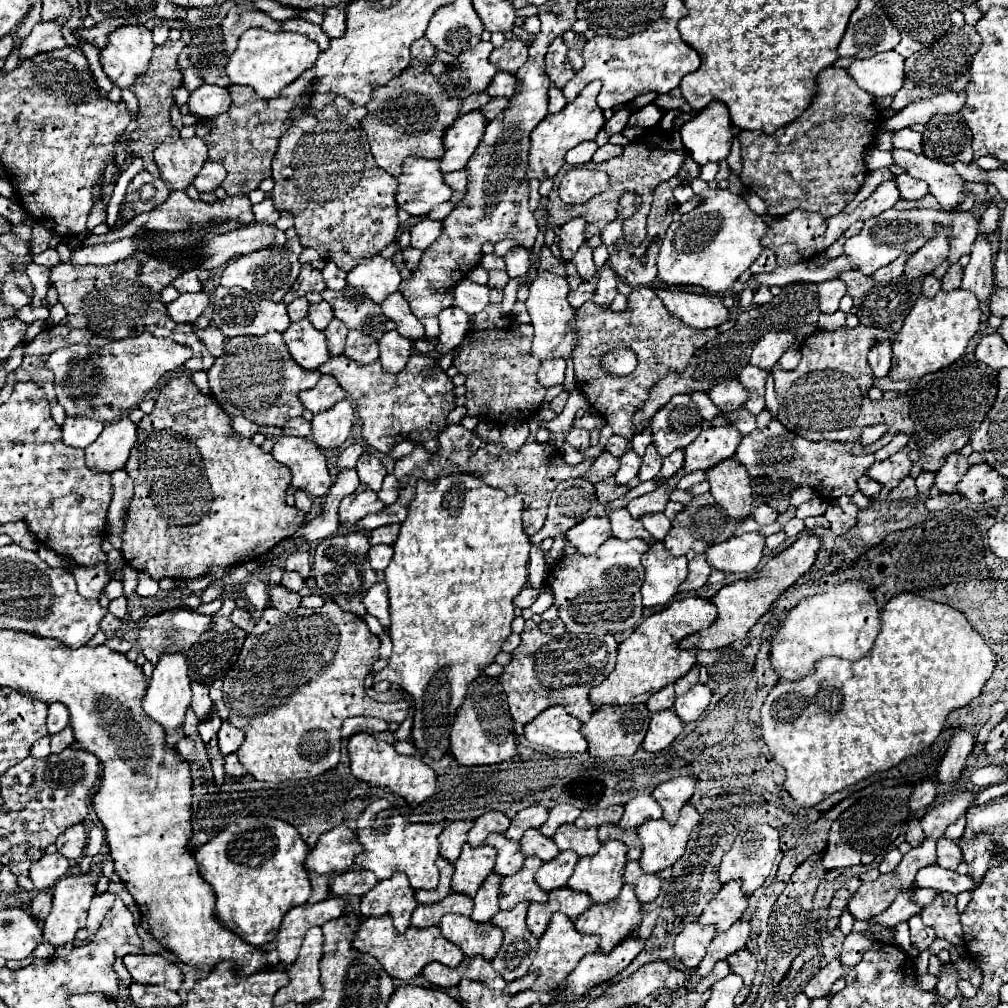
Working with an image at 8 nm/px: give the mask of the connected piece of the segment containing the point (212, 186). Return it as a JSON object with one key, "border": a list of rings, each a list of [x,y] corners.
{"border":[[[206,160],[206,164],[202,166],[200,174],[194,178],[192,184],[198,188],[198,192],[212,192],[222,184],[224,176],[226,176],[226,170],[220,162]]]}

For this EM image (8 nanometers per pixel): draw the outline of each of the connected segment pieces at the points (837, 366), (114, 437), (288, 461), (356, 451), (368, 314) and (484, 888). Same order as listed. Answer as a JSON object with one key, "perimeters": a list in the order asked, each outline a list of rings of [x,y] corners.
{"perimeters":[[[[858,324],[856,328],[838,328],[838,330],[816,330],[812,336],[808,336],[802,342],[802,362],[796,370],[792,372],[784,372],[778,366],[772,368],[774,374],[774,384],[776,384],[776,398],[778,398],[778,416],[776,420],[784,422],[784,426],[788,426],[788,430],[792,430],[794,434],[800,434],[802,438],[808,440],[838,440],[838,442],[852,442],[852,444],[860,444],[860,436],[864,432],[866,426],[876,426],[876,424],[888,424],[888,432],[880,438],[880,442],[884,444],[884,438],[894,436],[898,432],[914,432],[914,424],[910,420],[910,400],[908,396],[898,396],[890,402],[884,400],[870,400],[868,398],[868,388],[872,388],[874,384],[874,376],[872,370],[868,366],[868,352],[876,342],[884,342],[890,340],[892,332],[890,330],[878,330],[878,328],[870,328],[870,326],[862,326]]],[[[120,418],[116,422],[108,422],[102,430],[102,434],[96,438],[96,442],[92,442],[86,448],[86,464],[92,470],[102,470],[102,472],[114,472],[124,468],[130,448],[136,442],[136,424],[130,418]]],[[[280,436],[274,444],[272,454],[280,464],[286,464],[290,468],[294,488],[302,488],[302,490],[310,492],[310,496],[328,494],[328,488],[332,486],[332,478],[328,474],[326,456],[320,452],[320,448],[314,442],[310,442],[306,438],[300,438],[300,436]]],[[[350,444],[348,448],[344,448],[338,456],[338,468],[354,468],[362,452],[364,452],[362,444]]],[[[344,286],[342,290],[326,288],[322,298],[332,306],[334,316],[346,324],[346,328],[356,328],[376,340],[386,332],[386,316],[380,306],[374,304],[362,290]]],[[[492,872],[482,882],[478,894],[474,896],[474,912],[472,918],[476,922],[488,922],[500,908],[498,908],[498,894],[500,894],[500,874]]]]}

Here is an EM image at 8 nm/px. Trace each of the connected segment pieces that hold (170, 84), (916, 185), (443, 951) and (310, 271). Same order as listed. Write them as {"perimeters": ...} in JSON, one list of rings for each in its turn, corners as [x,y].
{"perimeters":[[[[168,40],[164,46],[156,46],[148,74],[138,78],[134,84],[134,94],[140,102],[140,112],[138,112],[138,128],[130,134],[130,140],[132,140],[130,150],[132,150],[132,158],[140,156],[144,160],[144,170],[148,170],[152,176],[160,176],[160,170],[158,170],[158,166],[154,162],[154,154],[152,154],[156,144],[162,140],[174,142],[180,138],[178,130],[170,122],[170,108],[174,104],[170,88],[176,88],[182,84],[182,74],[180,74],[178,64],[176,64],[176,58],[178,58],[182,46],[184,46],[182,40],[178,40],[178,42]]],[[[900,174],[896,176],[896,182],[898,182],[898,190],[900,190],[900,198],[906,198],[906,200],[920,200],[928,194],[928,184],[922,182],[922,180],[916,180],[908,174]]],[[[380,916],[380,918],[364,918],[358,926],[358,932],[354,934],[352,946],[360,952],[372,954],[374,958],[378,958],[378,962],[382,964],[382,968],[392,976],[392,978],[400,978],[400,980],[410,980],[414,976],[418,976],[422,972],[422,968],[430,962],[442,962],[450,968],[458,966],[464,960],[464,954],[460,954],[458,946],[452,946],[452,942],[448,942],[442,934],[438,926],[430,926],[430,928],[414,928],[410,926],[404,934],[400,934],[390,916]]],[[[302,264],[302,270],[300,270],[298,280],[296,280],[296,284],[284,296],[283,302],[290,304],[292,300],[296,300],[300,296],[306,296],[308,292],[322,292],[324,288],[326,288],[326,284],[322,280],[320,270],[312,268],[310,264]]]]}

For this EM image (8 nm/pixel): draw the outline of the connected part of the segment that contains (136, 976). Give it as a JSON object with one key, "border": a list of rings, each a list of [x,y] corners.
{"border":[[[128,954],[124,956],[124,964],[134,982],[162,984],[176,992],[184,980],[180,966],[168,962],[162,954]]]}

